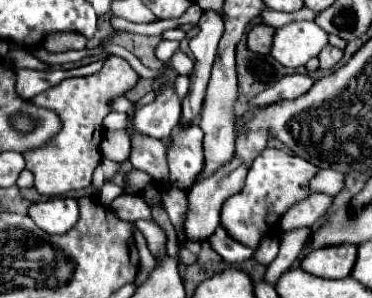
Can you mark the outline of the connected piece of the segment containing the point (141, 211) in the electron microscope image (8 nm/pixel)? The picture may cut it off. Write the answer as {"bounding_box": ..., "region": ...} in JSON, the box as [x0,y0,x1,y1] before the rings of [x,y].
{"bounding_box":[110,194,152,220],"region":[[[122,194],[118,196],[110,208],[114,210],[114,214],[122,220],[152,220],[152,212],[150,206],[144,202],[142,196],[130,196],[130,194]]]}

